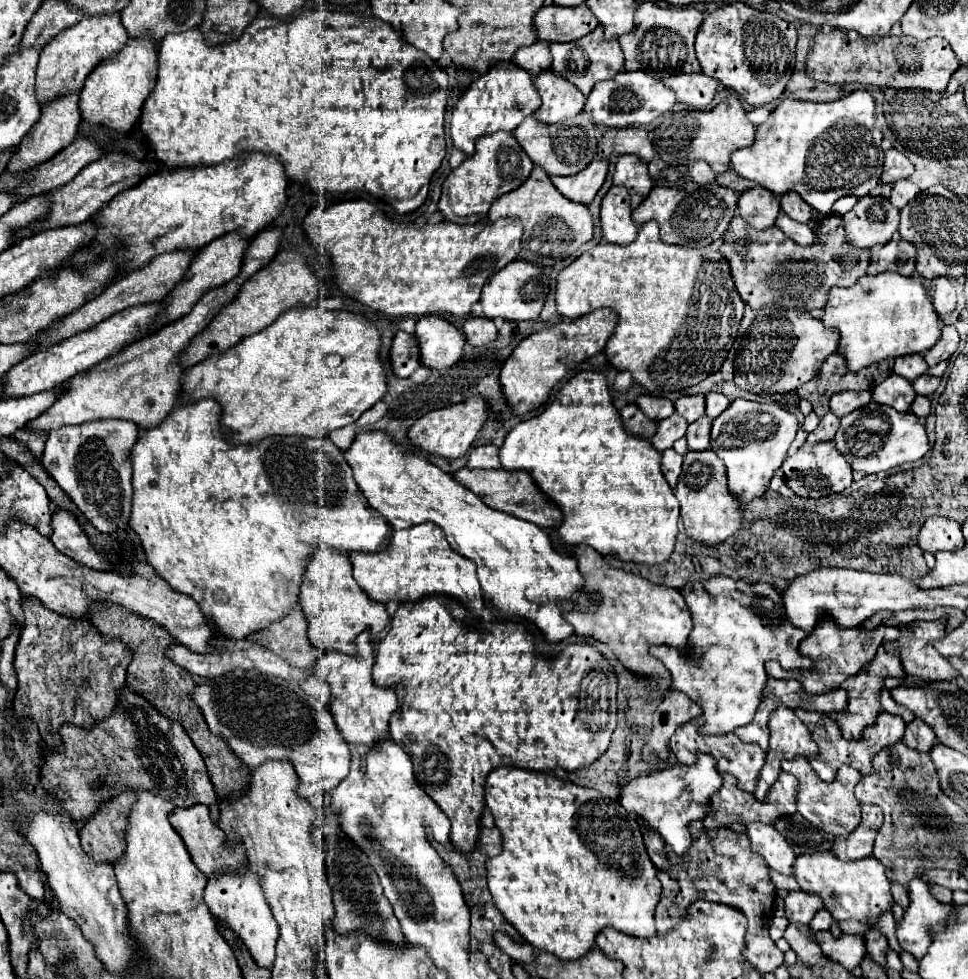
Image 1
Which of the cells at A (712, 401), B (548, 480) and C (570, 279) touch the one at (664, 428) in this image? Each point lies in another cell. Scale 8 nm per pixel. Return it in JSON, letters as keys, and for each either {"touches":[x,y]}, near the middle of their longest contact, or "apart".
{"A":"apart","B":{"touches":[654,448]},"C":"apart"}

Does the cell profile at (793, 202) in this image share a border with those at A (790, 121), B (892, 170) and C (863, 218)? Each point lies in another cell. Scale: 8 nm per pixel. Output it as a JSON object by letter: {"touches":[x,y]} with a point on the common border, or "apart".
{"A":{"touches":[799,196]},"B":"apart","C":"apart"}

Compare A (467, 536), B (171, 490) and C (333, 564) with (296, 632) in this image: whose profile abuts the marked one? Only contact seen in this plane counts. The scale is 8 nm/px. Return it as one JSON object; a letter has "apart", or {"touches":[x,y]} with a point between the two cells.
{"A":"apart","B":{"touches":[273,622]},"C":{"touches":[307,630]}}

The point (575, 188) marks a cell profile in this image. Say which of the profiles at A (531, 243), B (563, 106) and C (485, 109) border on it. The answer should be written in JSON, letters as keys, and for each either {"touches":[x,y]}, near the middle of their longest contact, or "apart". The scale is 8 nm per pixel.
{"A":{"touches":[563,195]},"B":"apart","C":"apart"}

